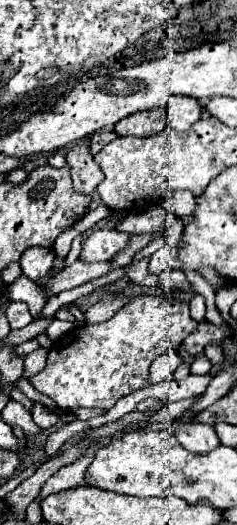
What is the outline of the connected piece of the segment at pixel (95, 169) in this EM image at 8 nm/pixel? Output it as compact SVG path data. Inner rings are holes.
M80 142L78 146L70 148L66 154L66 162L72 168L74 188L82 194L92 194L96 190L96 186L104 180L100 166L94 162L94 158L90 154L88 142Z

